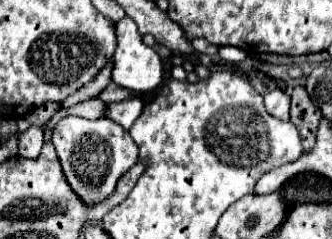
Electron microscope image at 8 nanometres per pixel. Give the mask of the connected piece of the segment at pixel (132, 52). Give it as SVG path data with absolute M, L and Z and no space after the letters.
M125 16L115 24L115 34L117 34L117 50L113 56L113 72L111 72L111 80L123 88L129 88L133 92L151 92L155 88L161 86L163 82L163 66L161 66L161 58L159 54L145 46L143 38L139 36L137 24Z

